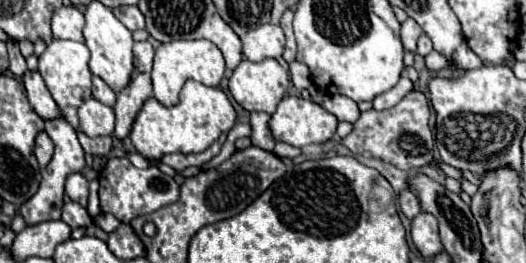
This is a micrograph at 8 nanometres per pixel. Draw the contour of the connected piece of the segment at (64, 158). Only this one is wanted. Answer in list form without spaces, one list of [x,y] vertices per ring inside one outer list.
[[[54,119],[54,121],[46,121],[46,129],[44,129],[50,139],[54,141],[54,155],[52,161],[42,169],[42,183],[40,189],[18,209],[18,213],[24,217],[26,225],[36,225],[42,221],[56,221],[60,219],[62,213],[62,205],[64,205],[64,181],[68,175],[78,173],[84,169],[86,161],[84,161],[84,151],[82,145],[76,137],[76,131],[72,129],[72,125],[66,119]]]

